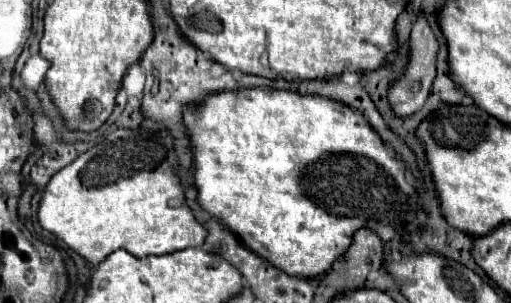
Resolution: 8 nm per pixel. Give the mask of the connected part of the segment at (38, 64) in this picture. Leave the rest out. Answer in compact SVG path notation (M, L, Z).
M34 54L34 56L26 62L26 66L24 66L24 70L22 70L22 80L24 80L24 84L30 86L30 88L40 86L40 82L44 80L44 74L46 74L48 68L50 68L50 62L48 62L44 56Z

